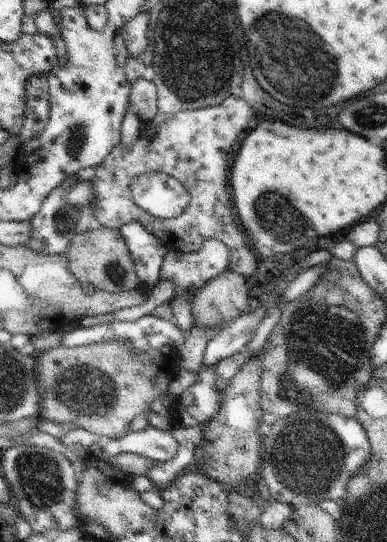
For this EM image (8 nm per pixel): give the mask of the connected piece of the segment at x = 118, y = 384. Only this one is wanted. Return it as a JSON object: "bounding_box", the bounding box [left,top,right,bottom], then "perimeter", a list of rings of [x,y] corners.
{"bounding_box":[36,340,179,437],"perimeter":[[[119,340],[72,348],[60,345],[36,354],[42,395],[39,418],[54,423],[75,423],[98,436],[123,437],[130,431],[131,420],[148,413],[151,403],[166,393],[169,382],[179,373],[178,354],[171,345],[132,352]]]}

